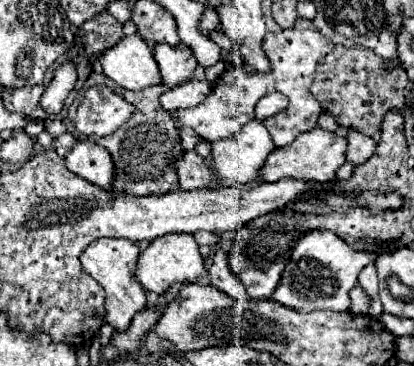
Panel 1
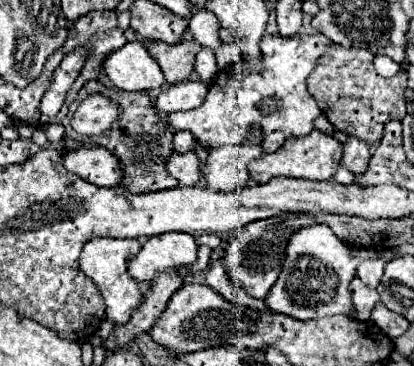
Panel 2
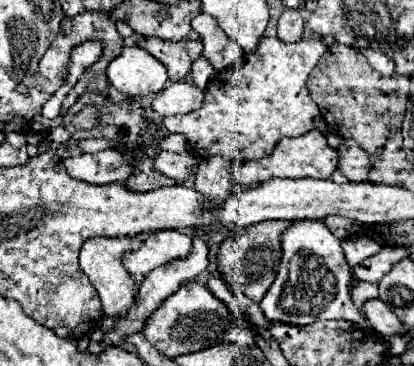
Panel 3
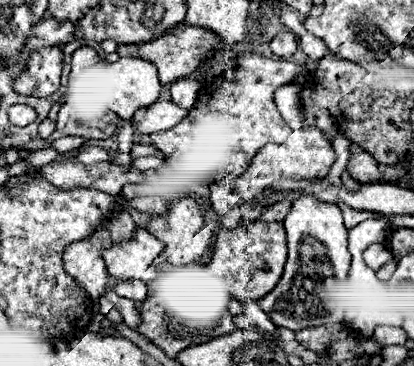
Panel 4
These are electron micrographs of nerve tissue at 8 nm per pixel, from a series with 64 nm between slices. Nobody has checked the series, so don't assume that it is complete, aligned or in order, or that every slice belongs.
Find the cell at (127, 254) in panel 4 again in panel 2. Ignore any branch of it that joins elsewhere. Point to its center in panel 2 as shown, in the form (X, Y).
(167, 250)

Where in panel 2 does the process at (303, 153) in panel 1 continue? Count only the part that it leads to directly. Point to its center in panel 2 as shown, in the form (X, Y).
(317, 157)

